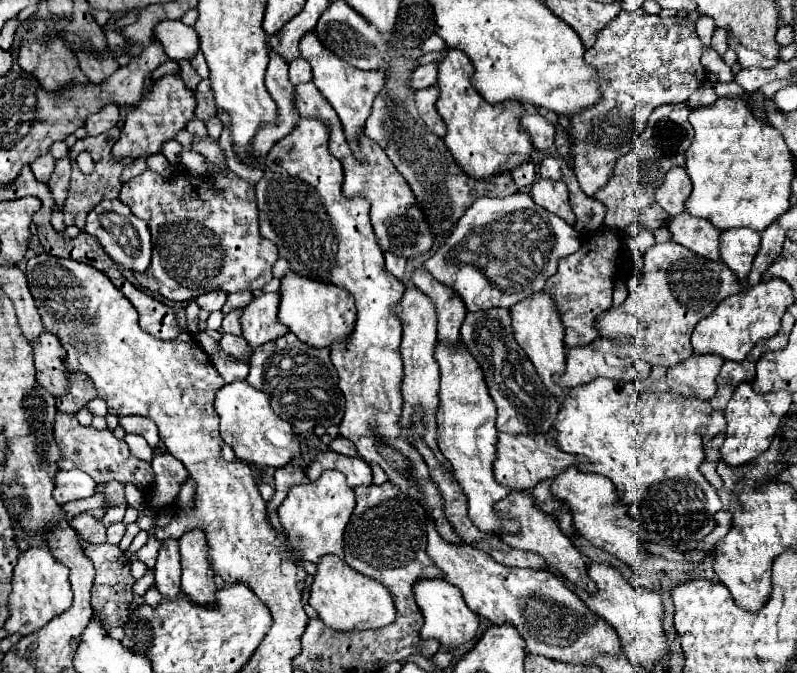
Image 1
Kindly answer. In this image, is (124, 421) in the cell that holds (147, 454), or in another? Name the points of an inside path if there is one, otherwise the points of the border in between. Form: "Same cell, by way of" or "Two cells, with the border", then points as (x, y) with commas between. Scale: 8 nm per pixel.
Two cells, with the border (126, 435), (138, 434), (139, 436), (145, 438), (145, 440), (147, 440), (147, 442), (154, 449), (157, 450)

